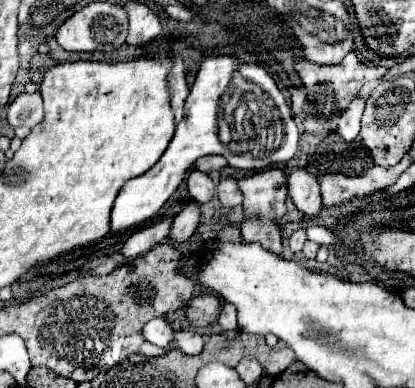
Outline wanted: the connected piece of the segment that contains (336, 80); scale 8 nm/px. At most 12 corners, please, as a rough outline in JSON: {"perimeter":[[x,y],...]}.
{"perimeter":[[349,52],[339,64],[299,60],[307,88],[305,132],[337,130],[337,118],[365,82],[371,68]]}

